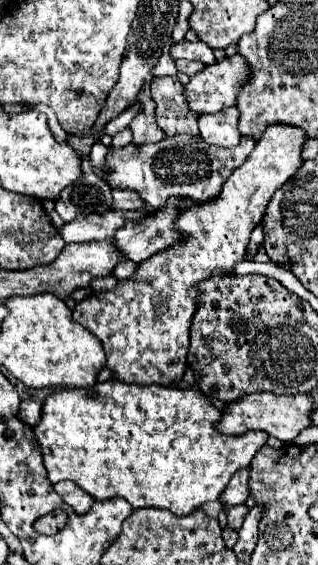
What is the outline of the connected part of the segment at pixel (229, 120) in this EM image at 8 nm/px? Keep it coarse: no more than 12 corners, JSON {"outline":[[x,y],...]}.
{"outline":[[238,108],[200,114],[206,144],[240,144]]}

